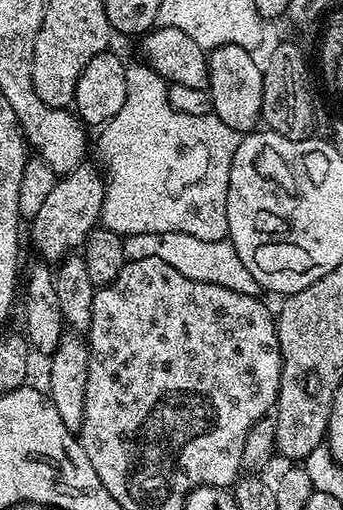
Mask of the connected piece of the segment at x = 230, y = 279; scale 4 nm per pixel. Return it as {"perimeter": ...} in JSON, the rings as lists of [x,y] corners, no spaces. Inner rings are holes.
{"perimeter":[[[161,231],[160,233],[133,233],[124,240],[125,255],[128,261],[137,259],[161,259],[164,263],[169,263],[176,271],[181,271],[189,279],[197,279],[201,283],[217,283],[221,287],[229,287],[229,291],[244,293],[250,297],[259,297],[261,290],[257,279],[249,275],[249,267],[241,263],[241,255],[231,246],[230,240],[210,241],[209,239],[199,239],[194,235],[189,235],[185,231]]]}

